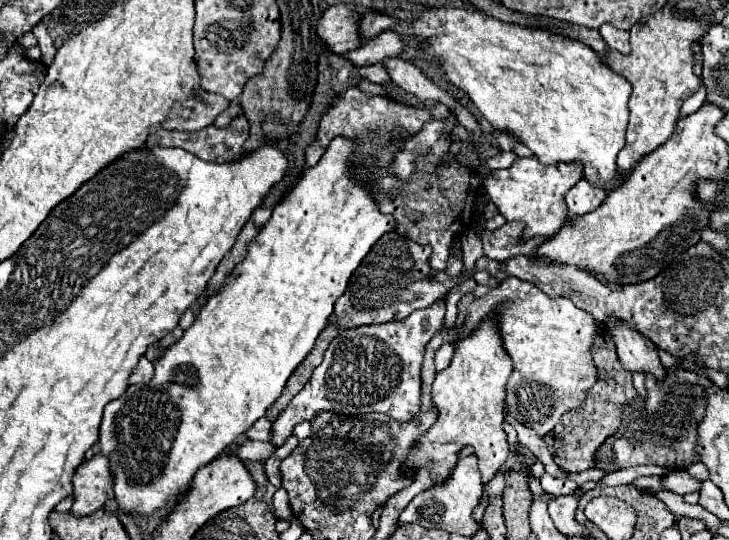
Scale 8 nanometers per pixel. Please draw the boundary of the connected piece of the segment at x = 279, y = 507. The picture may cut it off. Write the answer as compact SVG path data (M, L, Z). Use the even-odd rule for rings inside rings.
M279 488L273 494L273 514L277 516L277 520L287 520L287 522L293 520L293 514L291 514L291 508L287 502L287 494L283 488Z

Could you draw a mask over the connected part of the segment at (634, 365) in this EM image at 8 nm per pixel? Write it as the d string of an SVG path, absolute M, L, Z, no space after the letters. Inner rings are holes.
M607 320L605 326L607 326L607 332L613 336L619 362L627 372L651 374L655 376L657 382L665 378L665 370L659 362L657 348L647 338L643 338L641 334L637 334L637 330L633 330L631 326L619 320Z

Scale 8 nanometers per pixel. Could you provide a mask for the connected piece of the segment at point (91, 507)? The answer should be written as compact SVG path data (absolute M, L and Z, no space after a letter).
M95 454L89 462L83 462L73 478L75 502L71 506L71 514L89 516L97 512L111 494L111 468L107 466L107 456Z

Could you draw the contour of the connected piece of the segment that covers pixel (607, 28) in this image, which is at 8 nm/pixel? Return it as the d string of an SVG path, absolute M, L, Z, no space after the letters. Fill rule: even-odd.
M603 24L603 26L599 28L599 34L601 34L603 42L607 42L607 46L609 46L611 50L619 50L621 54L627 54L627 52L631 50L631 48L629 48L629 32L619 30L619 28L611 26L611 24Z

